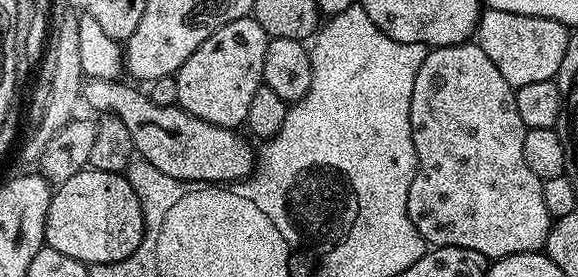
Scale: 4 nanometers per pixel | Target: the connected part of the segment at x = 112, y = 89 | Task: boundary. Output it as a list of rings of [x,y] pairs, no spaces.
[[[87,79],[82,84],[81,95],[95,111],[114,117],[129,129],[137,140],[137,151],[142,162],[161,169],[174,179],[190,183],[238,183],[250,176],[257,167],[257,155],[245,140],[232,128],[217,127],[193,117],[176,105],[162,107],[152,101],[150,94],[138,91],[130,82],[112,79]]]

